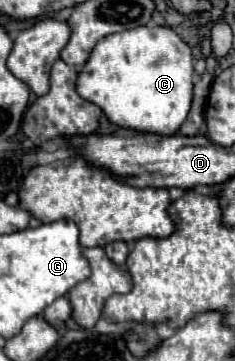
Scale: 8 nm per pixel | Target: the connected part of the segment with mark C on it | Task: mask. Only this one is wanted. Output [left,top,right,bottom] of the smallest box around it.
[78,25,194,135]

